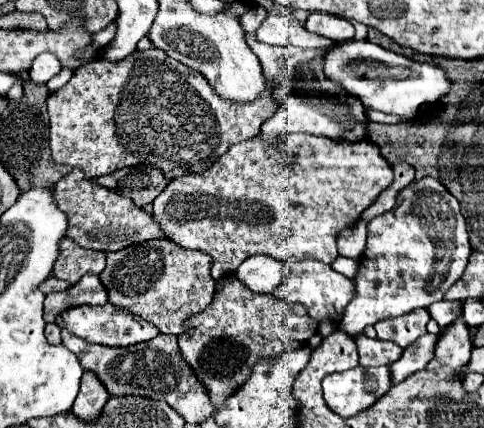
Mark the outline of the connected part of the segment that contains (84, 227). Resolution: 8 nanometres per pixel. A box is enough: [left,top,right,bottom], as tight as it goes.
[54,169,166,251]

